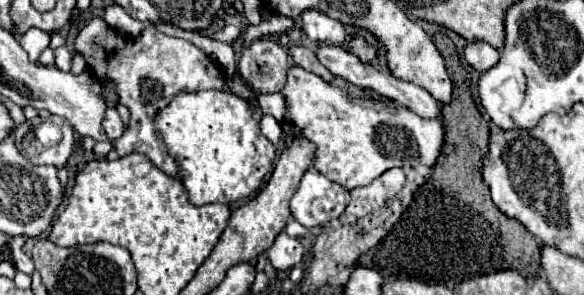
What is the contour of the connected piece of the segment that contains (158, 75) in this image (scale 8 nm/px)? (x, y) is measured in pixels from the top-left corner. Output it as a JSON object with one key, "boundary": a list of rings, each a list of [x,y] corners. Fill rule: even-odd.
{"boundary":[[[93,17],[79,31],[75,39],[75,51],[83,53],[87,65],[101,81],[107,79],[117,83],[119,101],[131,111],[131,121],[125,133],[115,141],[117,153],[123,157],[133,151],[139,151],[147,155],[153,165],[159,167],[163,173],[175,177],[177,165],[169,157],[165,141],[161,141],[161,135],[155,131],[153,121],[159,109],[167,107],[179,93],[195,93],[201,89],[229,91],[227,77],[221,67],[205,51],[183,39],[163,35],[155,29],[145,29],[139,39],[125,39],[99,17]]]}

